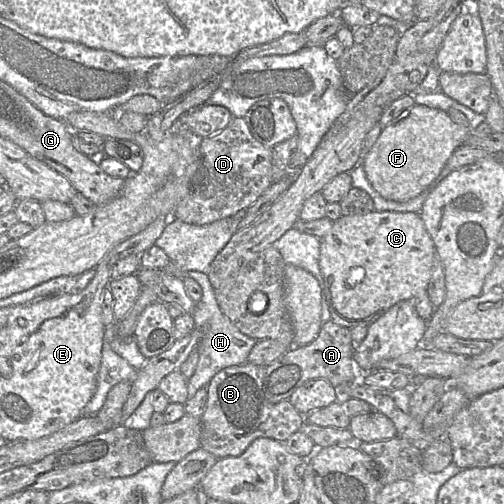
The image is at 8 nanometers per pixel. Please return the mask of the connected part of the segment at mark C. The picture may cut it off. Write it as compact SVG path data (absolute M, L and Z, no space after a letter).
M374 210L366 214L342 215L333 221L331 230L320 240L319 268L325 282L331 320L349 329L369 327L396 303L427 290L437 258L436 246L420 213Z

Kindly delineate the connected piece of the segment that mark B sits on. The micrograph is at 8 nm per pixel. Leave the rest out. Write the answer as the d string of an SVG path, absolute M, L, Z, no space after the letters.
M249 362L222 369L207 386L207 403L200 419L200 447L217 459L236 457L257 438L285 442L306 421L288 400L269 402L263 391L264 367Z

